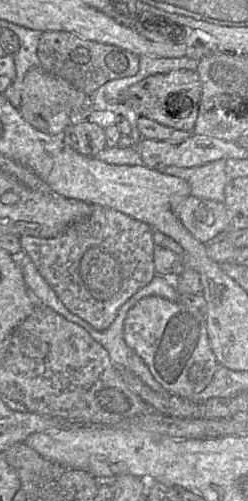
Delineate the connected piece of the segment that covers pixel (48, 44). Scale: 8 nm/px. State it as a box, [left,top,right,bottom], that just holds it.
[37,31,140,95]

